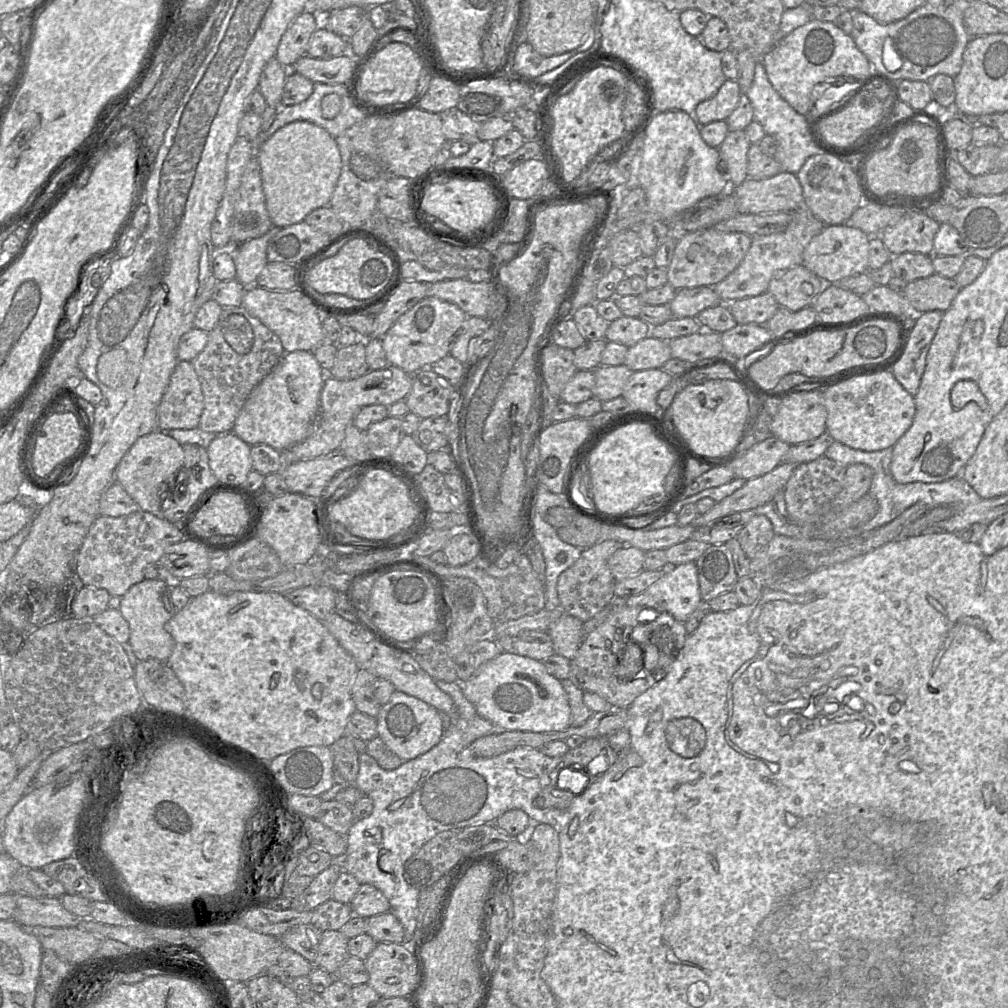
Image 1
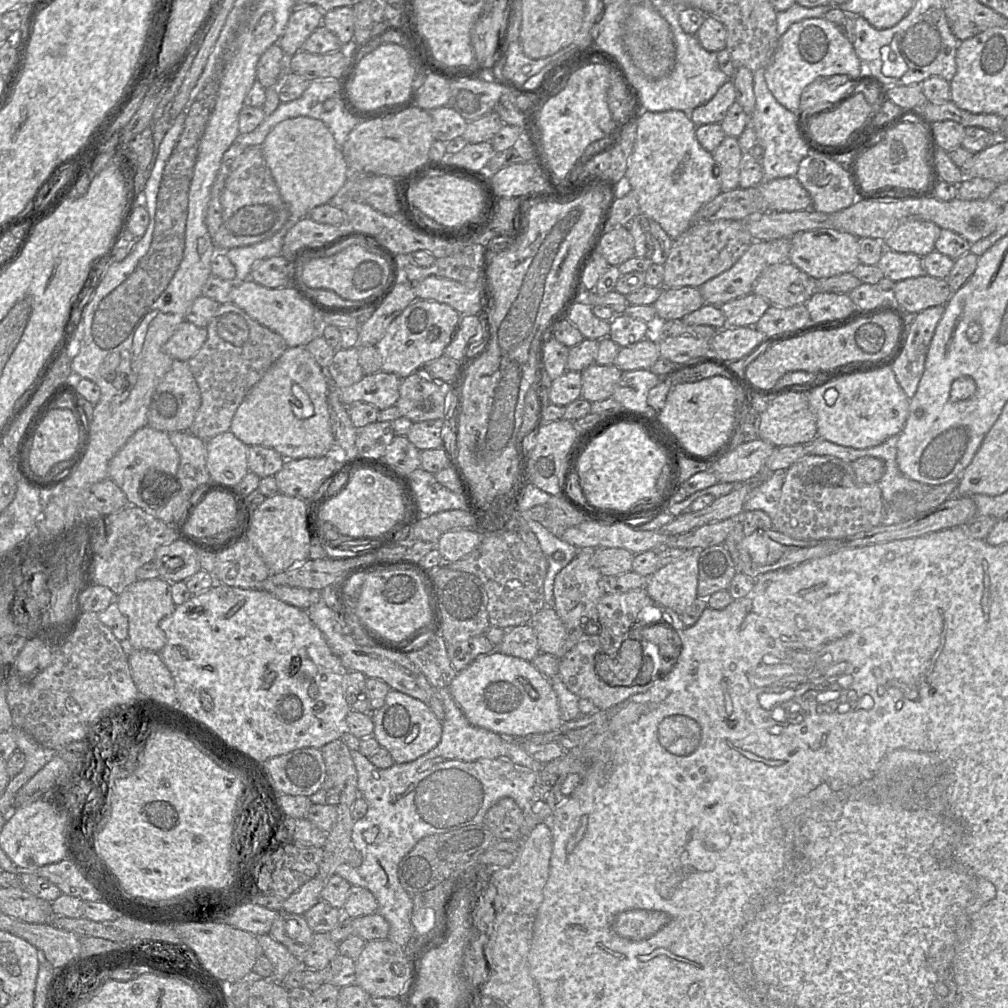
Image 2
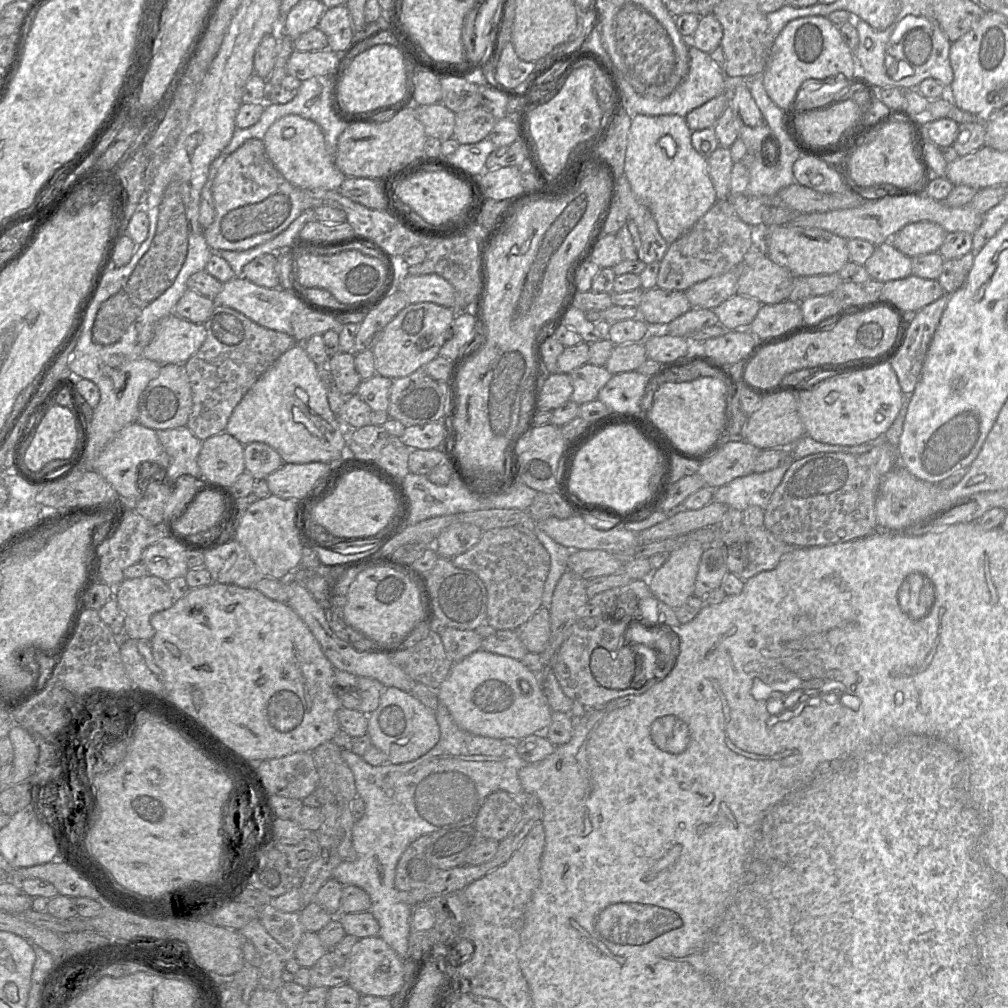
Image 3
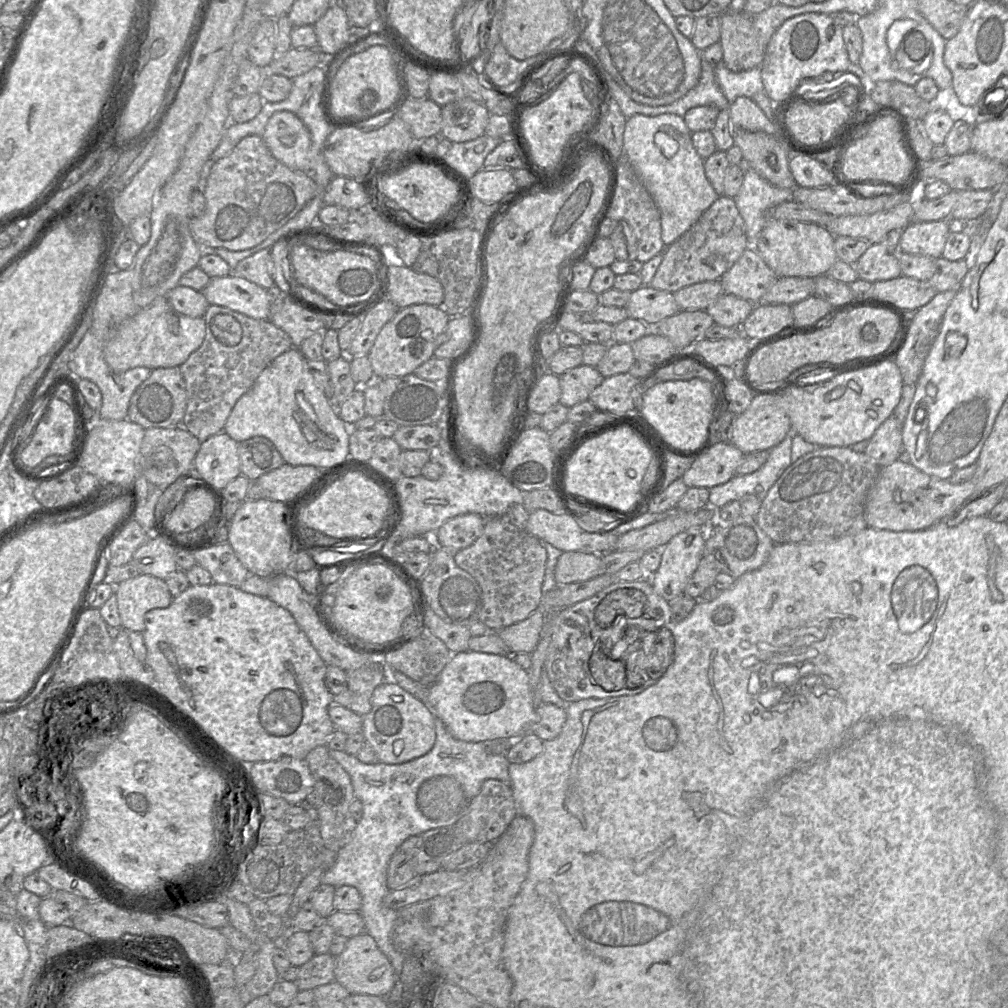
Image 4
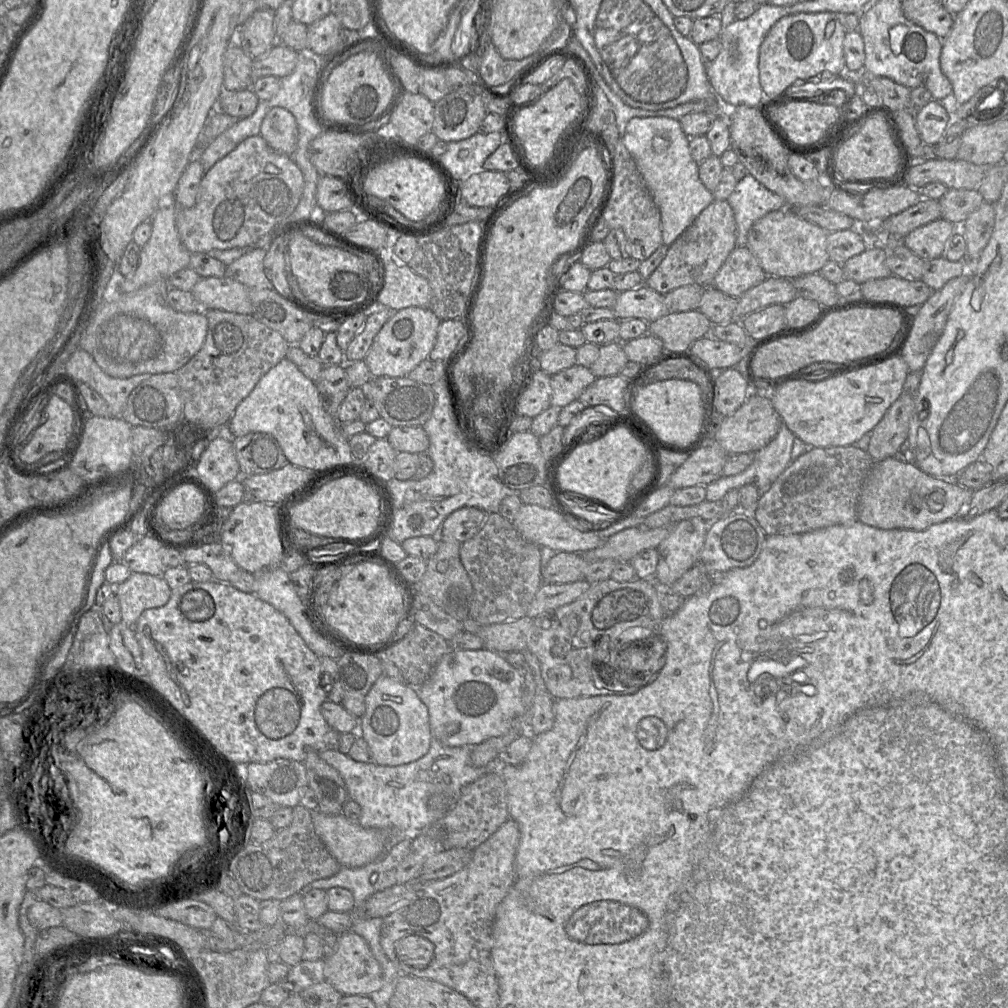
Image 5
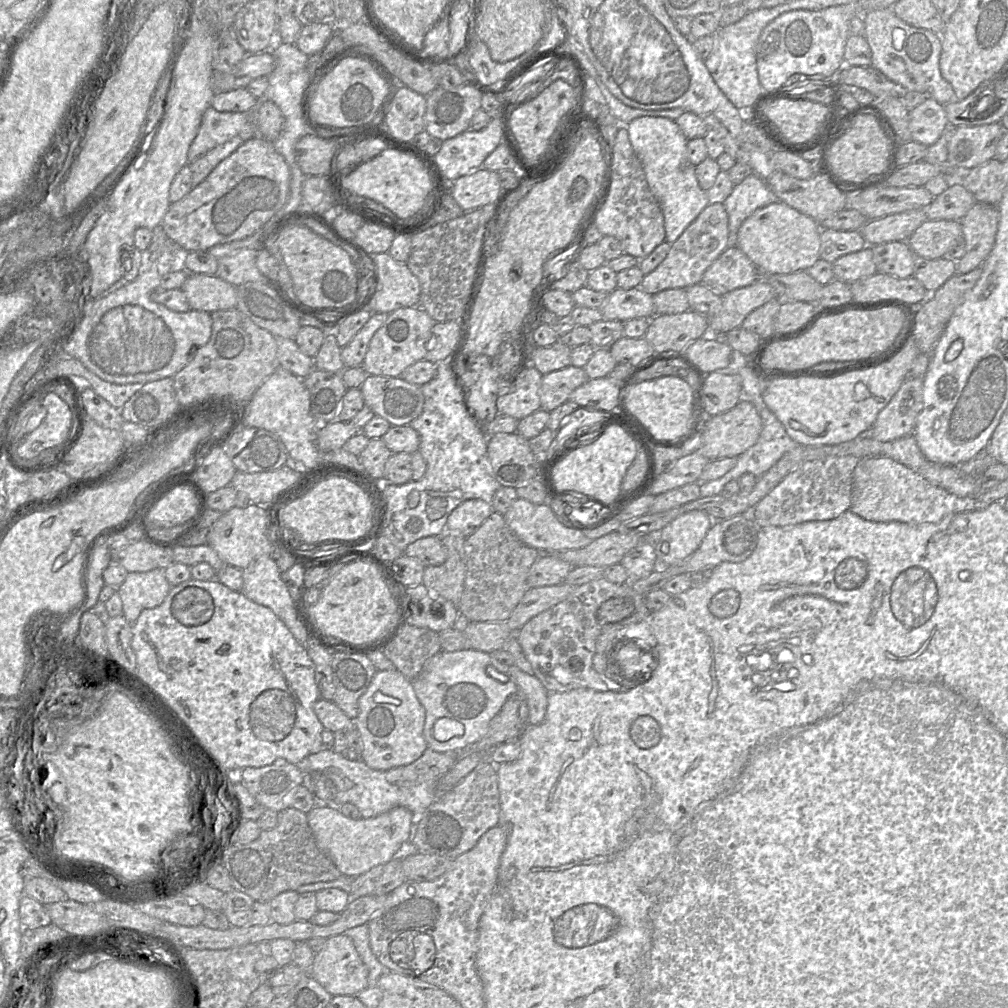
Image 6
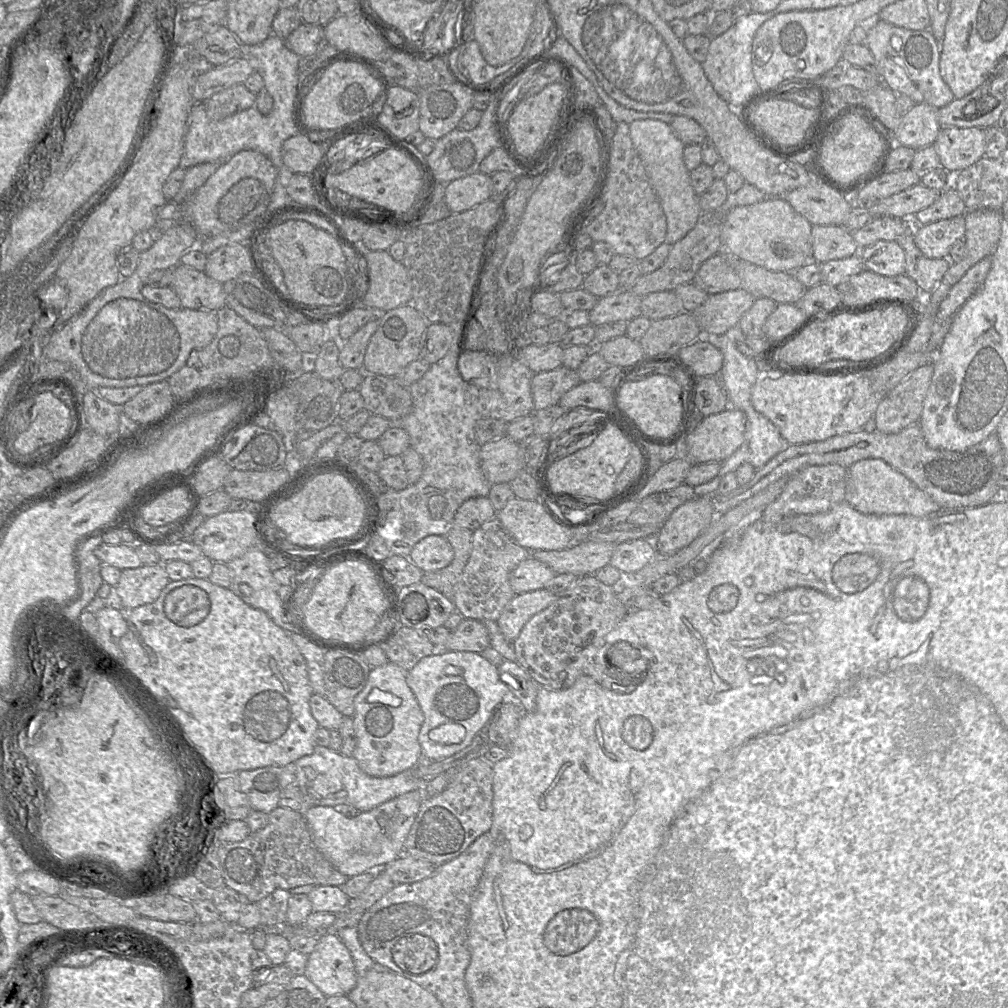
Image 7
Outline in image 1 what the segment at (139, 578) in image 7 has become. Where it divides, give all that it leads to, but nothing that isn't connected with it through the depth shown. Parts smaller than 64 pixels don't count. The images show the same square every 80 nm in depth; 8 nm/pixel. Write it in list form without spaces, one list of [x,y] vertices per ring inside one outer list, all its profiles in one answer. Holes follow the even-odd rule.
[[[144,579],[120,599],[119,611],[130,628],[129,644],[139,661],[155,659],[167,662],[173,652],[174,640],[164,628],[165,623],[177,613],[171,597],[172,587],[173,582]]]

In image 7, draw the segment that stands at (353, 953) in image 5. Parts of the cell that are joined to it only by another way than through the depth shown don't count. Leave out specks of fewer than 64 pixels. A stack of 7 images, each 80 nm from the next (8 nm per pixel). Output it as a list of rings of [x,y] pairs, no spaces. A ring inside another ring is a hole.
[[[337,934],[322,935],[312,953],[307,956],[304,974],[326,996],[347,995],[358,981],[351,953]]]

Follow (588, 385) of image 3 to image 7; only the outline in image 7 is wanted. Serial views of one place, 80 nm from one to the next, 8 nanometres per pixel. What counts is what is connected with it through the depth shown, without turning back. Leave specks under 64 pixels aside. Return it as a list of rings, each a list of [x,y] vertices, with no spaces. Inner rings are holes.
[[[564,366],[535,373],[531,381],[534,411],[557,405],[561,397],[580,382],[577,371]]]

